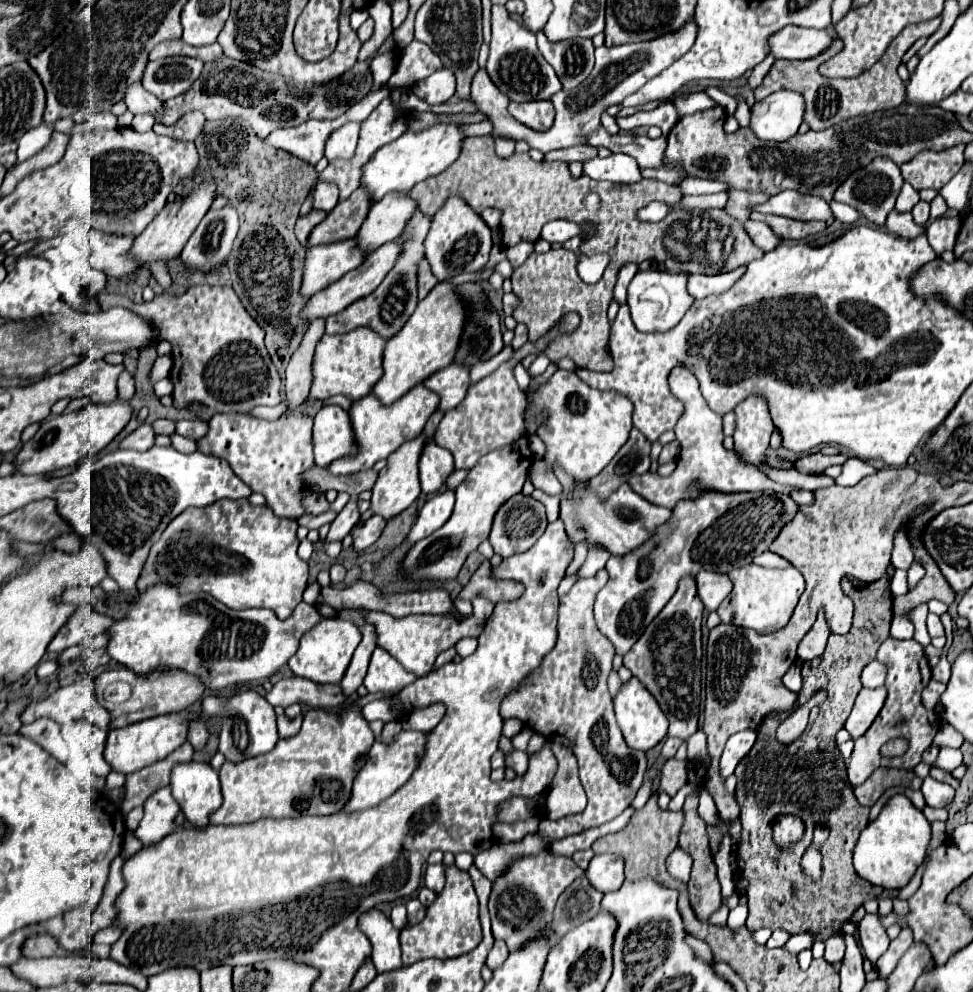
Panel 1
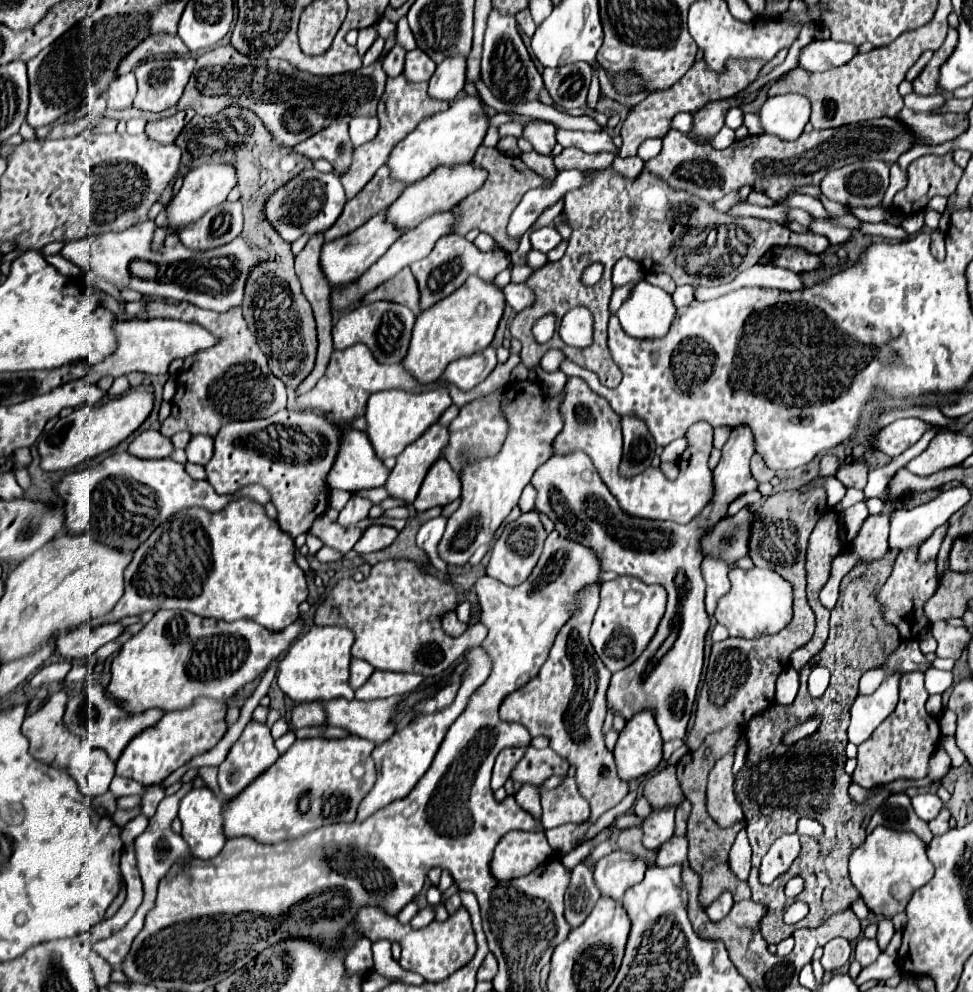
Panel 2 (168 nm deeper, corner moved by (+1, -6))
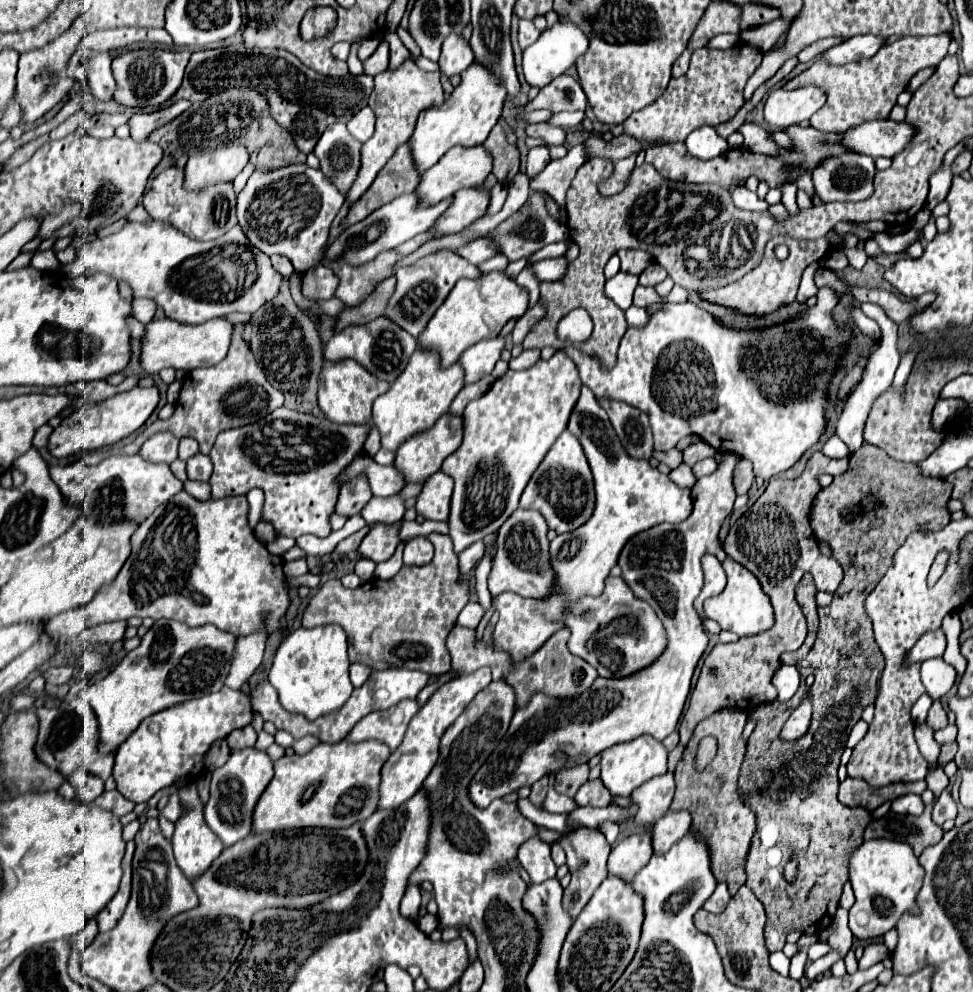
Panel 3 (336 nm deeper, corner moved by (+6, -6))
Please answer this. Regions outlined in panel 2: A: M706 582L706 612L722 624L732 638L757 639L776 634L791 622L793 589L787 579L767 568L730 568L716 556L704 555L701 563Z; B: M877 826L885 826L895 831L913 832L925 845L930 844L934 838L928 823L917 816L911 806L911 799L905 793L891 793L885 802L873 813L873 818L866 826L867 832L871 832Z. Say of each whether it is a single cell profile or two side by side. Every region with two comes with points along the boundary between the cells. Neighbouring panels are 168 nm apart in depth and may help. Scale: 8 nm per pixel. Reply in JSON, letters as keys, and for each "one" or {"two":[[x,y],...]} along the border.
{"A":{"two":[[730,568],[727,572],[729,589],[717,602],[713,613],[714,616]]},"B":"one"}

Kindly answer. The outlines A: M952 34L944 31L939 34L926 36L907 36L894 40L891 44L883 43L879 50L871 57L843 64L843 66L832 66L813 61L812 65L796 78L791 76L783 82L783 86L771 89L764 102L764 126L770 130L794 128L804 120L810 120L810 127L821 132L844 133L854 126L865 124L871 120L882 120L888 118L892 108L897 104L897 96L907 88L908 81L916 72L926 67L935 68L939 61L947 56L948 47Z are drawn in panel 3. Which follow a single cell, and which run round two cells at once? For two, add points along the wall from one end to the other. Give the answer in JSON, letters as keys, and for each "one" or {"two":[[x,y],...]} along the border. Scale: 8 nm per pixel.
{"A":{"two":[[782,88],[817,85],[825,92],[825,102],[809,119]]}}

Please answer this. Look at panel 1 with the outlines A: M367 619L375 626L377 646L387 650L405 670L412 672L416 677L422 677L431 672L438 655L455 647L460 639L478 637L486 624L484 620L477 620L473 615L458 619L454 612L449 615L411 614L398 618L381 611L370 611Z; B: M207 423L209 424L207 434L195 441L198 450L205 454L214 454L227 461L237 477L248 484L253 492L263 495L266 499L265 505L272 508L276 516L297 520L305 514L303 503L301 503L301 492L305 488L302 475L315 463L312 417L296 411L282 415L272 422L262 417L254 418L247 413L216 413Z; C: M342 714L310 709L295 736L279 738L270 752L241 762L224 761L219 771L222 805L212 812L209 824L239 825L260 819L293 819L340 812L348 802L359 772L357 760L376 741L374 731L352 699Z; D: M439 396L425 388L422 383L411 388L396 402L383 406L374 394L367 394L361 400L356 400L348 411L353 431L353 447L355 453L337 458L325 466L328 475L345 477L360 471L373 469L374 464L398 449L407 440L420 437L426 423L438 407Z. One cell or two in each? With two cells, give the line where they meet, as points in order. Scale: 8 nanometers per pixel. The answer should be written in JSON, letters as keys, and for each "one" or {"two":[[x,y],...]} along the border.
{"A":"one","B":"one","C":"one","D":"one"}

